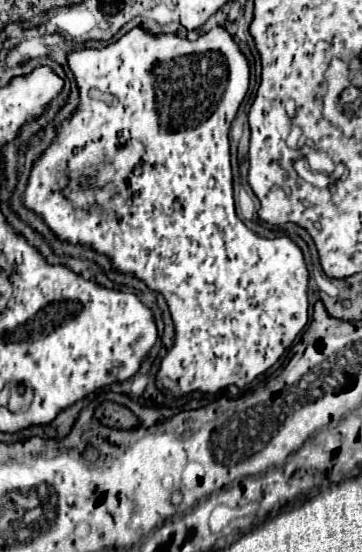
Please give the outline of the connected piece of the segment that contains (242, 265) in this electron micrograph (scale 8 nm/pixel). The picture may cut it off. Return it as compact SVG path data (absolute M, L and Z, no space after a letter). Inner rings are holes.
M223 25L213 27L209 33L201 35L197 41L189 41L189 39L183 39L183 37L177 37L177 35L153 35L153 33L149 33L149 31L145 31L141 27L133 27L121 39L117 39L117 41L113 41L113 43L101 47L101 49L79 49L79 51L73 49L67 55L67 65L71 67L71 71L75 75L75 85L79 89L79 105L73 111L71 119L65 121L63 125L59 125L57 139L51 143L51 147L41 153L37 163L33 163L31 179L29 179L27 189L23 193L25 209L29 209L31 213L37 213L59 239L69 241L71 245L87 245L87 247L95 249L97 253L103 253L113 263L113 271L133 275L135 279L141 279L149 289L153 289L153 291L157 291L157 293L161 293L165 297L165 301L169 305L169 313L171 313L173 325L175 325L175 343L167 351L167 355L163 357L163 361L159 365L159 375L177 381L179 387L185 393L189 393L189 391L217 393L219 389L229 387L229 385L245 387L257 375L265 373L283 355L283 351L295 341L295 337L301 333L301 329L308 324L309 307L309 273L307 267L305 267L305 259L303 259L301 249L287 235L267 239L267 237L261 237L261 235L253 233L235 213L229 127L231 127L231 121L235 119L237 109L239 109L239 105L241 105L241 101L243 101L243 97L247 95L247 89L249 89L251 67L249 67L247 57L241 53L239 45L233 41L231 33ZM205 53L209 53L209 63L171 63L171 61L177 61L183 55L203 57ZM95 152L105 152L106 157L101 163L95 165L95 175L89 177L86 174L86 163L89 160L96 160ZM73 173L75 173L76 180L83 182L85 191L93 191L93 193L107 191L111 195L107 205L101 207L95 202L91 209L73 209L64 193L70 179L73 177ZM115 195L121 197L121 207L119 209L115 207L117 201L113 201L113 199L117 199Z

